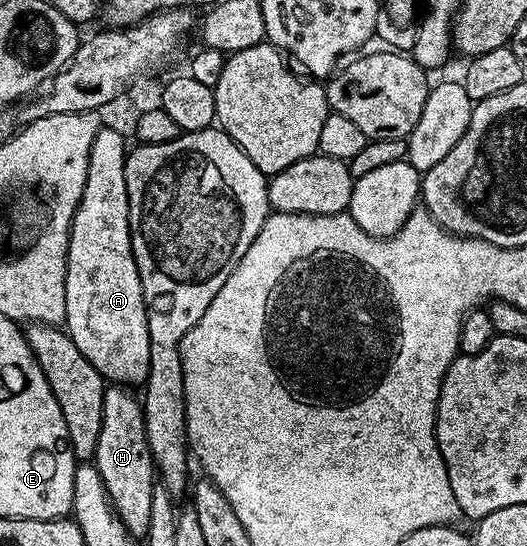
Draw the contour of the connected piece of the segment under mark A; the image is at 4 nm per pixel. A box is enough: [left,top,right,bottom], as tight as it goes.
[66,124,150,388]

